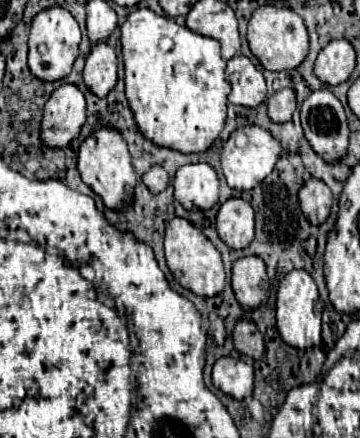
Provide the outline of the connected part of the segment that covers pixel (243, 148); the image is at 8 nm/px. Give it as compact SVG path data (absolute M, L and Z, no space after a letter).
M245 125L237 129L222 146L221 171L229 187L247 191L257 187L273 171L273 165L285 155L289 155L289 151L281 145L281 141L277 141L277 137L273 137L273 133L269 133L267 129L261 129L259 125Z

